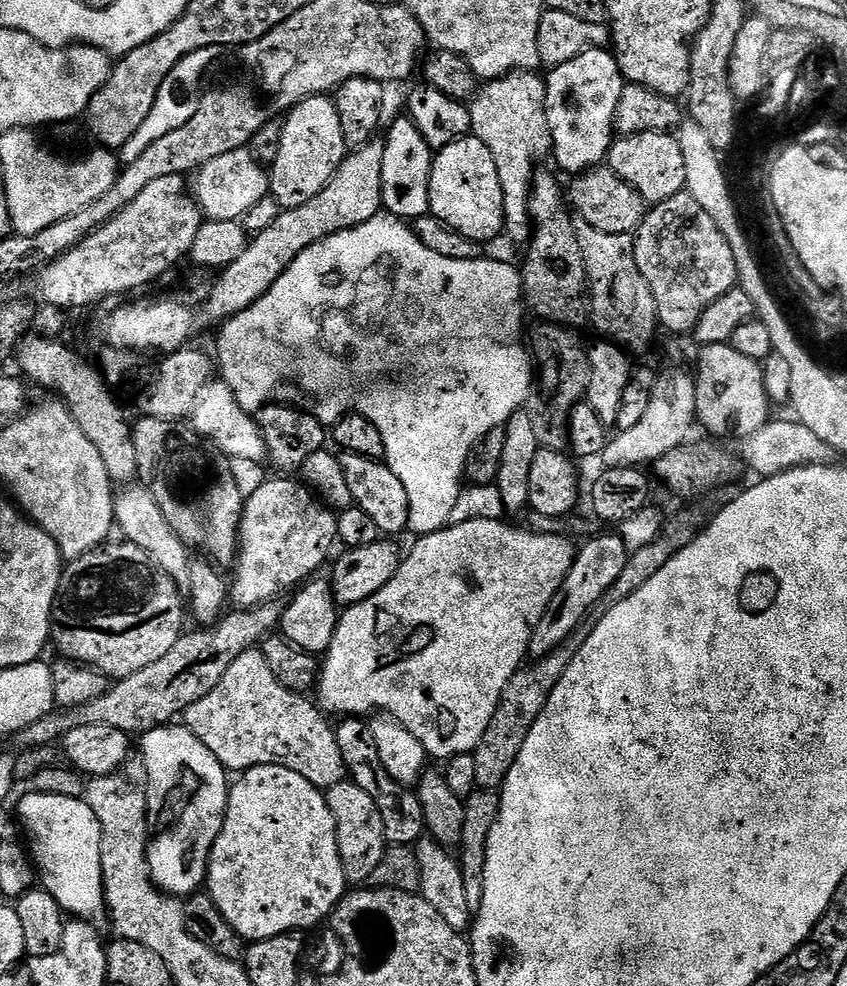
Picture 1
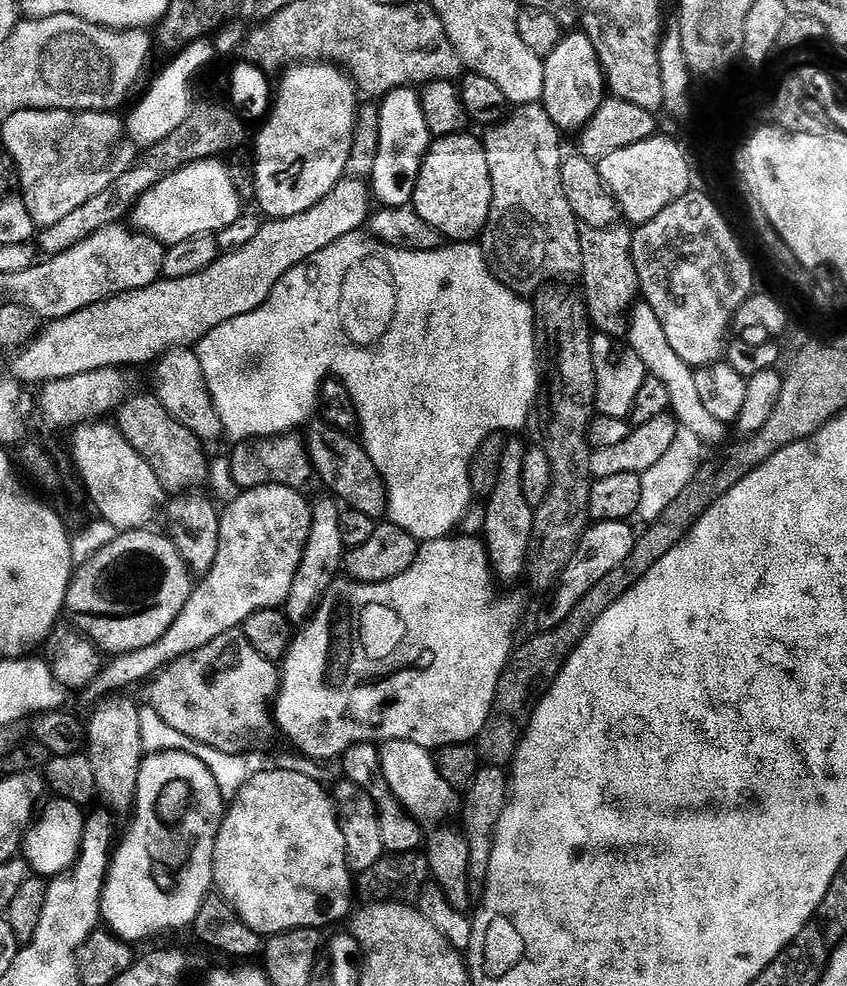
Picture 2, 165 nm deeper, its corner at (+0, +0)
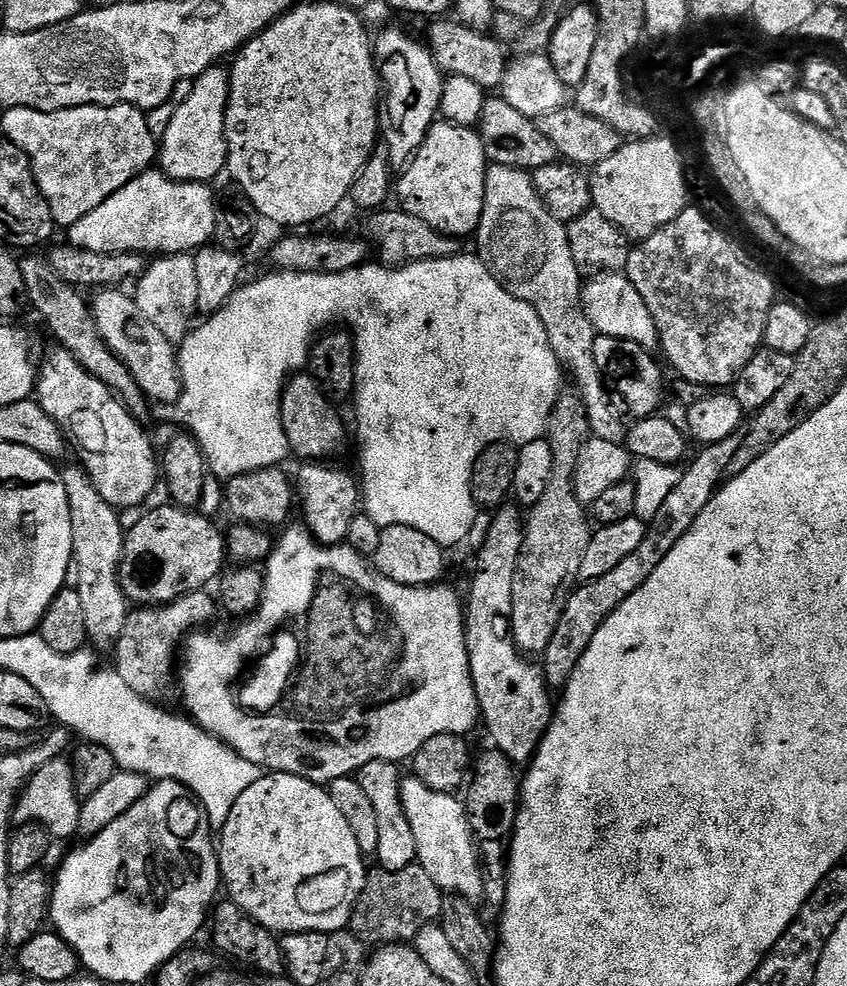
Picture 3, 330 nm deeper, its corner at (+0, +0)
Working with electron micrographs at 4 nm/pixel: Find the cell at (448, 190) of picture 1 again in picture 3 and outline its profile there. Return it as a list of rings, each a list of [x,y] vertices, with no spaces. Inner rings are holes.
[[[437,122],[408,167],[399,173],[394,188],[395,195],[400,195],[399,207],[446,236],[471,237],[482,218],[489,163],[484,153],[484,140],[476,128]]]

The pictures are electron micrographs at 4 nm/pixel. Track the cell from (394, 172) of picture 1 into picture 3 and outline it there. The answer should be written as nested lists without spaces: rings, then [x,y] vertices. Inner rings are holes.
[[[388,28],[380,37],[375,37],[374,52],[378,57],[378,71],[382,85],[380,136],[383,144],[388,148],[388,157],[392,159],[393,169],[403,170],[408,167],[412,157],[422,146],[432,125],[437,123],[444,76],[427,47],[423,43],[415,44],[400,28]]]

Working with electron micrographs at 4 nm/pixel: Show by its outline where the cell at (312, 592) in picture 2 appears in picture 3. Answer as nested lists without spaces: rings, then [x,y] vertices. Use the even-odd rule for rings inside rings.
[[[304,462],[299,466],[298,504],[304,507],[303,523],[319,544],[343,544],[348,539],[350,522],[362,508],[362,484],[344,468],[335,468],[332,462]]]

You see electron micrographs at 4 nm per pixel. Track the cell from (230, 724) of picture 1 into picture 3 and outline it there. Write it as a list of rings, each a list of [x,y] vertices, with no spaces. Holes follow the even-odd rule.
[[[208,590],[191,592],[169,604],[140,606],[129,611],[126,626],[114,645],[114,667],[122,682],[126,682],[134,694],[156,702],[171,684],[173,687],[174,669],[178,664],[178,649],[182,641],[193,630],[207,625],[204,623],[215,614],[216,608],[218,612],[217,597],[210,593]]]

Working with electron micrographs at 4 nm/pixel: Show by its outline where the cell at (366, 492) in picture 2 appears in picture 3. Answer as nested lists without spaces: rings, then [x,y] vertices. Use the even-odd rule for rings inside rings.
[[[296,374],[284,385],[280,399],[282,430],[286,430],[291,455],[304,462],[328,462],[344,448],[344,420],[336,413],[327,392],[311,374]]]

